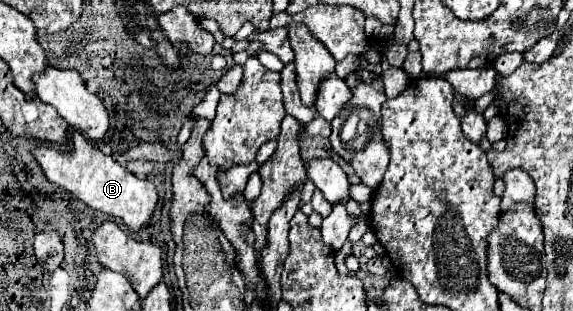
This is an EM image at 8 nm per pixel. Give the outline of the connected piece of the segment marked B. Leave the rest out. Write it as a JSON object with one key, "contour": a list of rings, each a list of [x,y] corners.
{"contour":[[[73,131],[71,139],[71,151],[57,151],[51,145],[35,147],[31,149],[35,161],[39,163],[43,175],[57,187],[73,193],[79,201],[83,201],[87,207],[119,217],[123,223],[127,223],[127,229],[141,229],[155,205],[157,205],[157,189],[147,179],[137,179],[133,173],[129,173],[125,167],[121,167],[113,157],[101,153],[93,143],[89,143],[79,131]]]}

